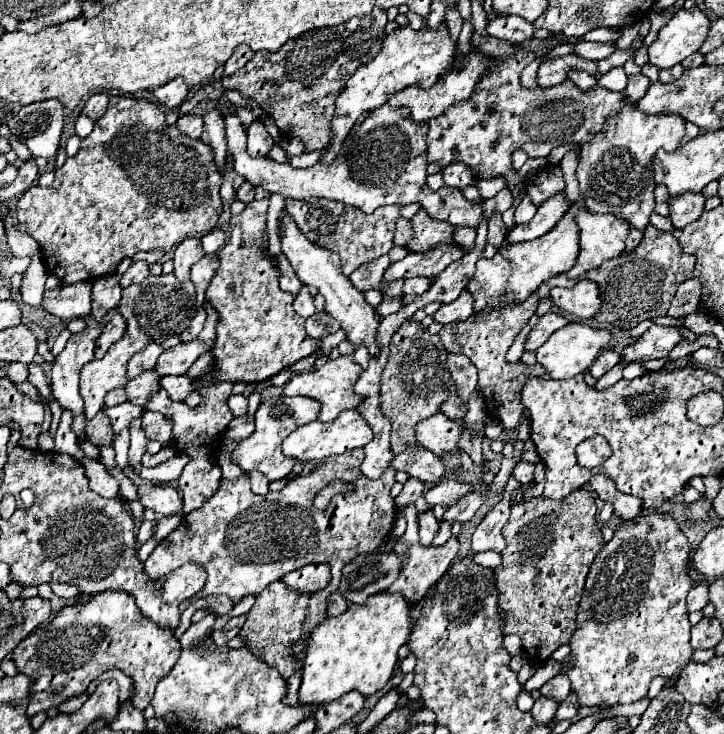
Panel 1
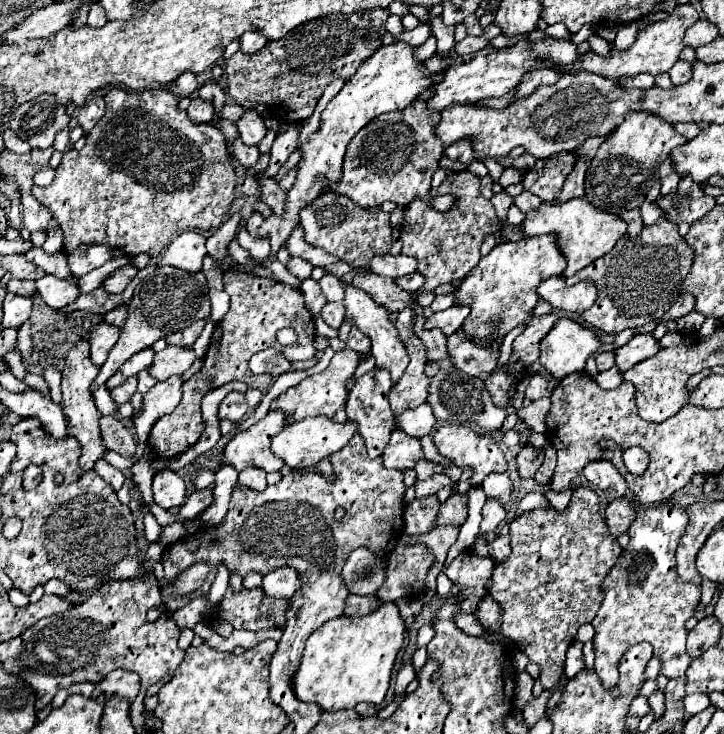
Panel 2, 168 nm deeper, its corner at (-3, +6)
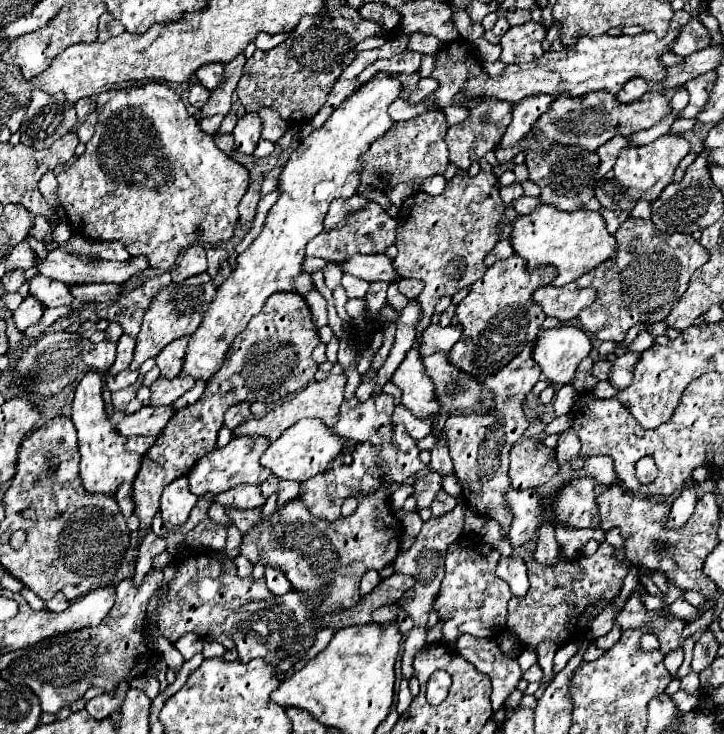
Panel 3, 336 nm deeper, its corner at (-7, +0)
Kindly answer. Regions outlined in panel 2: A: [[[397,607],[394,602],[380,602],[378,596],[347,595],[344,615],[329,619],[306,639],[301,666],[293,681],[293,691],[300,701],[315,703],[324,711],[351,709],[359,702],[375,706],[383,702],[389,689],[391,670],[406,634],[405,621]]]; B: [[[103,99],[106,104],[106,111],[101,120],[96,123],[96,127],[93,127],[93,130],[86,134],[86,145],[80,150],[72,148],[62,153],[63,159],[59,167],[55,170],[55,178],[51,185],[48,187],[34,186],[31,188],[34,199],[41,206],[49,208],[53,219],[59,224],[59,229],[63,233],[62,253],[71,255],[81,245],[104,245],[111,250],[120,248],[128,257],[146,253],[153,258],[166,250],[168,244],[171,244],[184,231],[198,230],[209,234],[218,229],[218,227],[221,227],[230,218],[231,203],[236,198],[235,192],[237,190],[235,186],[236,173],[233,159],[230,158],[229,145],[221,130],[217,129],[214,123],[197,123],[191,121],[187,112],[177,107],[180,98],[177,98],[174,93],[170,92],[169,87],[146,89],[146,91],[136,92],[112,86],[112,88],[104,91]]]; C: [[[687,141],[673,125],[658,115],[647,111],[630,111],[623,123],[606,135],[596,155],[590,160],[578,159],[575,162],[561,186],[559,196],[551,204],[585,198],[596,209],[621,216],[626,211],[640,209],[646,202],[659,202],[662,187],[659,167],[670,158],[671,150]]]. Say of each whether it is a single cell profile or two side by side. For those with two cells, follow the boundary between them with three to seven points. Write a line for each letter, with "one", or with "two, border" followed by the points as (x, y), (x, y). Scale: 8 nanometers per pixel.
A: two, border (380, 602), (373, 609), (362, 615), (344, 615)
B: one
C: two, border (590, 160), (586, 166), (583, 180), (584, 197)

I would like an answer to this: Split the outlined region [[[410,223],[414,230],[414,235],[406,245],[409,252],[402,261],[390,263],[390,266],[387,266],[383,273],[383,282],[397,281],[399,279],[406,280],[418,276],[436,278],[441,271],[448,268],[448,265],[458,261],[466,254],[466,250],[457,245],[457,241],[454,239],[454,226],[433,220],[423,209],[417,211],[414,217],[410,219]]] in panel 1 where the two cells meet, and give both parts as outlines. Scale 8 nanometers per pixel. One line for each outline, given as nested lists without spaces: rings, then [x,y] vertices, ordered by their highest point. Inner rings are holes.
[[[423,209],[417,211],[410,223],[414,230],[412,239],[406,245],[410,253],[427,253],[440,245],[457,245],[454,239],[455,227],[433,220]]]
[[[440,245],[427,253],[410,253],[397,263],[390,263],[383,273],[383,282],[413,277],[436,278],[448,265],[466,254],[459,245]]]

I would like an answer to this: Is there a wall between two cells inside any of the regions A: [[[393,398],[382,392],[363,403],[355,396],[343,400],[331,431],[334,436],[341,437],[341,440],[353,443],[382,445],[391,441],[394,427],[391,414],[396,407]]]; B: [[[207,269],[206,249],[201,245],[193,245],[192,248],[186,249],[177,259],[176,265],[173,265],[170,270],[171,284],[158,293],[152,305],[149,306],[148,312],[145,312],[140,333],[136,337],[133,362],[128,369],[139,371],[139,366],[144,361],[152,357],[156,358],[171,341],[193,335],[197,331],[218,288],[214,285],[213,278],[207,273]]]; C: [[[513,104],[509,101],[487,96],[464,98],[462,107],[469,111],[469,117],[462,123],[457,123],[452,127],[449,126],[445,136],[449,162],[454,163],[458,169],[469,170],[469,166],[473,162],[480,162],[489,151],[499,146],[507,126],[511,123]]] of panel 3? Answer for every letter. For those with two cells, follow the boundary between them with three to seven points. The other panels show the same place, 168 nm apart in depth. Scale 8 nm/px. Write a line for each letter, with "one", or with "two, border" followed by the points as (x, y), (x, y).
A: one
B: two, border (206, 272), (189, 277), (172, 282)
C: one

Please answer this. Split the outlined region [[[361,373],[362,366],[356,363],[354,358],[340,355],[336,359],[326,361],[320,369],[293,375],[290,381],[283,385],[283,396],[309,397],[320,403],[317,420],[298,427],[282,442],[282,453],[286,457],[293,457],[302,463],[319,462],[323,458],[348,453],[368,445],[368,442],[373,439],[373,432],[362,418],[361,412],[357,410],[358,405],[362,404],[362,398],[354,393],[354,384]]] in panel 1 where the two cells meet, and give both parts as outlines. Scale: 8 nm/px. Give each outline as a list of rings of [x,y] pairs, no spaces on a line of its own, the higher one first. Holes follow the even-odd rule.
[[[340,355],[336,359],[326,361],[320,369],[293,375],[290,381],[283,385],[282,395],[309,397],[318,401],[320,403],[320,412],[318,413],[317,421],[327,423],[336,420],[342,411],[357,409],[358,405],[362,404],[362,398],[354,393],[354,384],[358,381],[361,373],[362,366],[356,363],[354,358]]]
[[[350,409],[342,411],[334,421],[323,423],[315,420],[298,427],[282,442],[282,453],[286,457],[293,457],[296,461],[302,463],[319,462],[319,460],[329,456],[348,453],[356,448],[364,448],[371,439],[373,439],[373,432],[362,418],[361,412],[358,412],[357,409]]]

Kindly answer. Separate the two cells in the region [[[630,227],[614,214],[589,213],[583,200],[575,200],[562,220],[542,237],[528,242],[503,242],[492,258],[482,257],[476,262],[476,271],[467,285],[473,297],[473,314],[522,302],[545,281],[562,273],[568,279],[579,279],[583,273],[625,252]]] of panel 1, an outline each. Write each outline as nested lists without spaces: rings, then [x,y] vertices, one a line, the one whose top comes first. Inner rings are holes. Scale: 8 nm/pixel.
[[[575,200],[562,220],[542,237],[528,242],[503,242],[492,258],[480,258],[467,285],[467,291],[473,297],[473,314],[490,312],[498,307],[522,302],[531,293],[537,292],[545,281],[569,271],[574,266],[579,252],[579,230],[574,217],[584,208],[583,200]]]
[[[580,209],[574,217],[579,230],[579,252],[576,262],[565,274],[568,279],[579,279],[583,273],[600,267],[607,260],[613,260],[625,252],[625,241],[631,225],[614,214],[594,214]]]

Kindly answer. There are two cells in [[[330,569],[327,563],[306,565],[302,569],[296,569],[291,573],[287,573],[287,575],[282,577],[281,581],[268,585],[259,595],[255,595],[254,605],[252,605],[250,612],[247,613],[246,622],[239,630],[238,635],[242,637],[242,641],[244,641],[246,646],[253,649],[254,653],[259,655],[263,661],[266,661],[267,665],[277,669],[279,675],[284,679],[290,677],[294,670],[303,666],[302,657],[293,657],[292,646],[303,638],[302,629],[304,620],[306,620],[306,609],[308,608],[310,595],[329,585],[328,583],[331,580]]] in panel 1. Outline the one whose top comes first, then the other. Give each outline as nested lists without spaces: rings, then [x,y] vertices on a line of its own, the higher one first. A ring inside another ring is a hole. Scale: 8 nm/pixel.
[[[327,563],[306,565],[302,569],[296,569],[282,577],[281,581],[285,583],[288,590],[294,590],[299,594],[308,596],[326,588],[331,580],[331,568]]]
[[[282,581],[268,585],[259,595],[255,595],[255,602],[247,613],[246,622],[238,635],[254,653],[259,655],[267,665],[274,667],[284,679],[290,677],[294,670],[303,666],[302,657],[292,655],[292,646],[303,638],[303,624],[306,620],[308,600],[310,596],[288,590]]]

